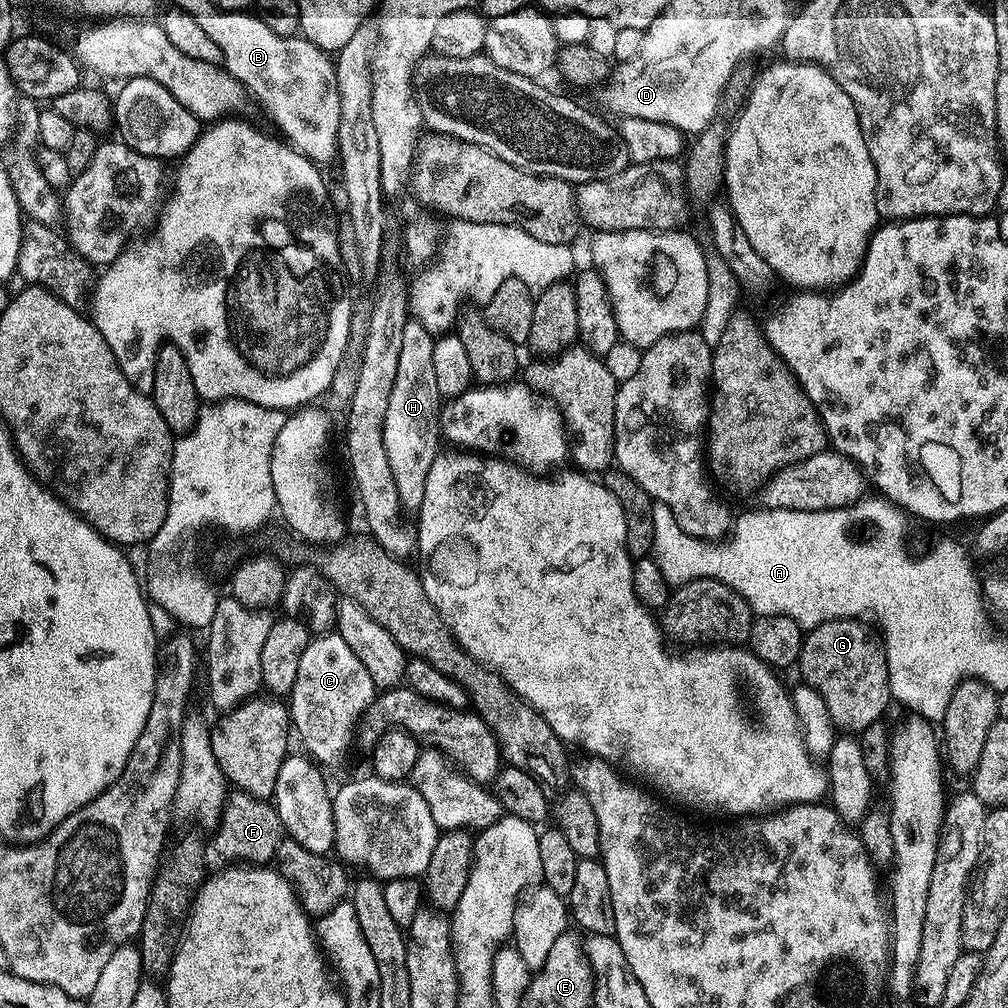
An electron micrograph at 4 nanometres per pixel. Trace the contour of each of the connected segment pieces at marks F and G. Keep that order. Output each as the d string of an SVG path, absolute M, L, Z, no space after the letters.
M232 790L227 793L224 812L211 836L212 841L209 839L204 849L204 863L209 869L223 870L233 862L264 866L276 859L276 847L281 842L282 829L275 807L269 801Z
M860 618L826 620L817 628L807 629L798 661L799 679L822 696L822 702L826 702L826 710L830 710L832 724L844 734L858 734L866 730L866 726L870 726L875 720L885 715L883 712L887 710L888 704L890 705L888 663L884 642L874 631L873 625L863 624L864 622Z

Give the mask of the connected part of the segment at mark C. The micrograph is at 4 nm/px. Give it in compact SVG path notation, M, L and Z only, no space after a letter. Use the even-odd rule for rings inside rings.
M320 634L309 639L306 650L302 650L302 662L298 662L298 678L294 678L294 686L290 693L290 724L295 735L297 732L304 743L303 751L321 765L334 763L351 742L353 744L354 727L377 695L376 683L370 678L366 666L358 662L358 654L354 654L354 650L350 650L346 642L342 642L339 634Z

